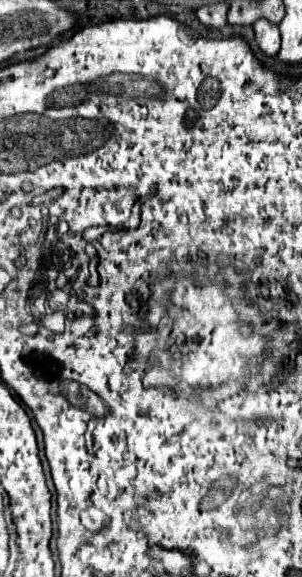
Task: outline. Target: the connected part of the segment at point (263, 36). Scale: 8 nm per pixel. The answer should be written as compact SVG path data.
M258 20L254 24L254 36L258 48L268 56L274 58L280 50L280 32L276 24L270 24L268 20Z

